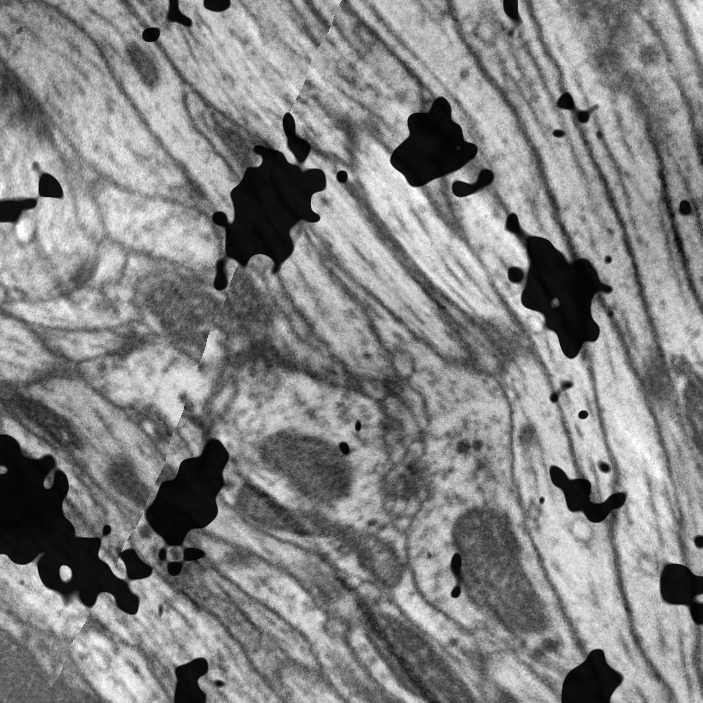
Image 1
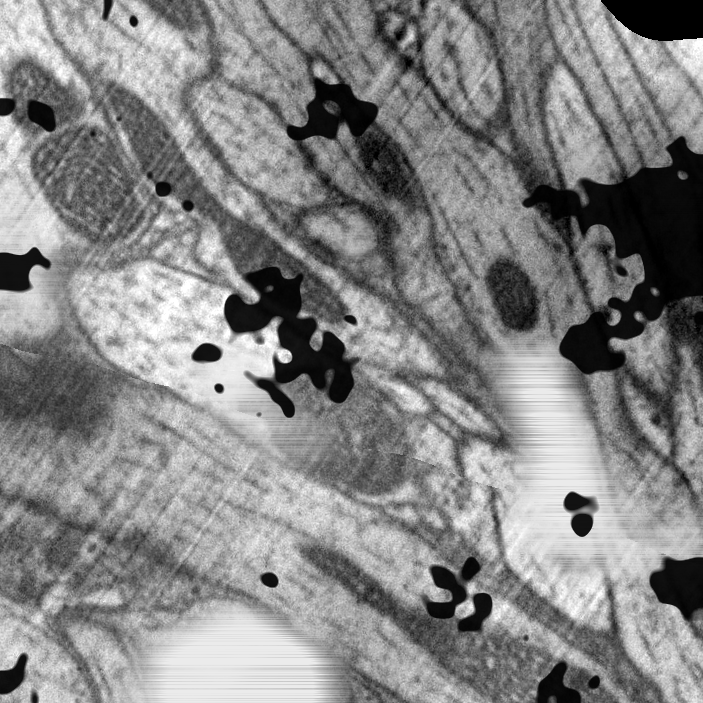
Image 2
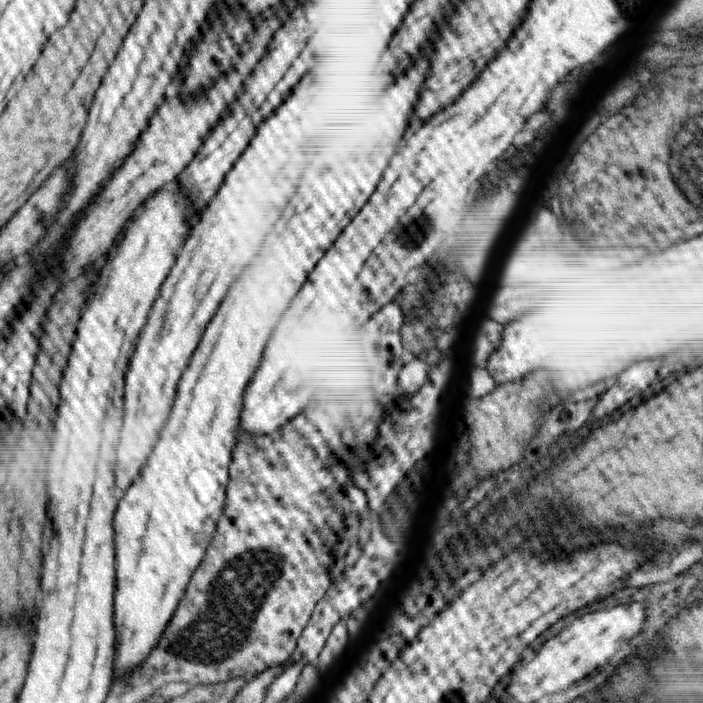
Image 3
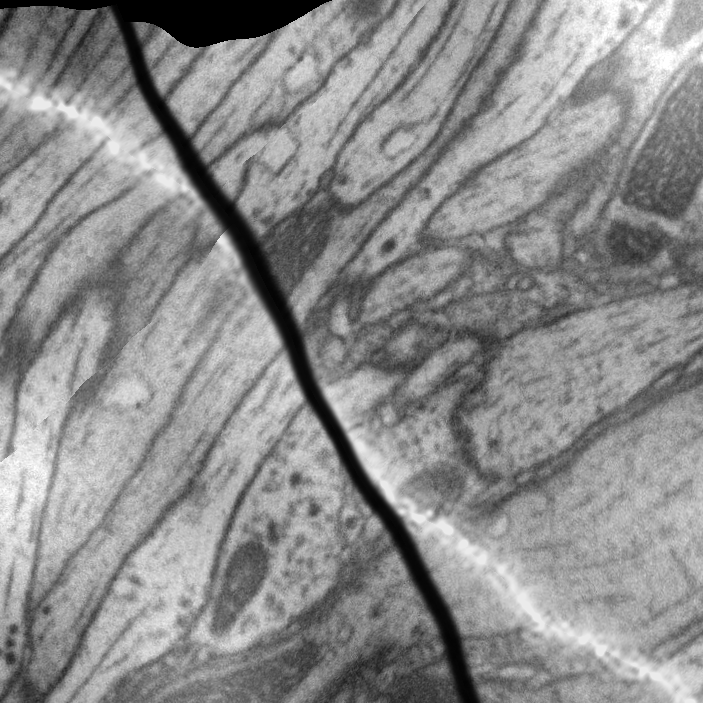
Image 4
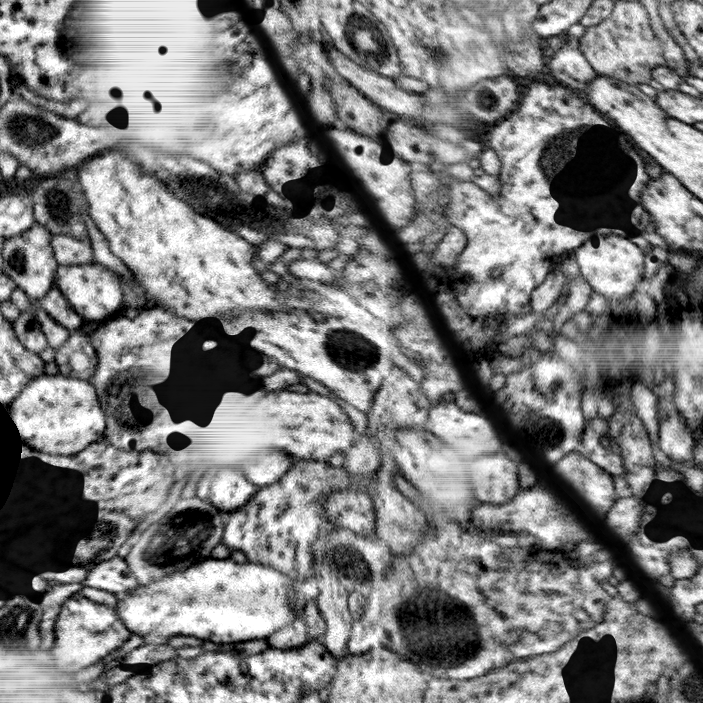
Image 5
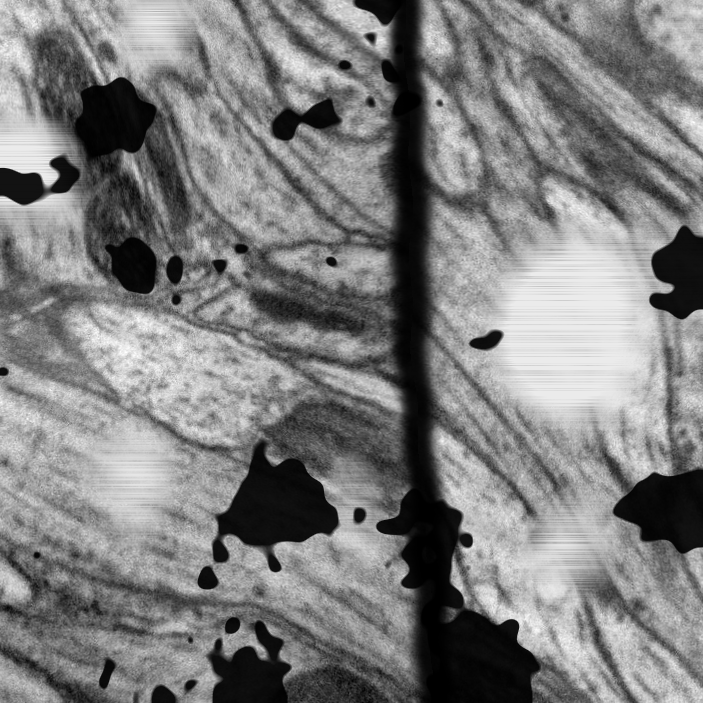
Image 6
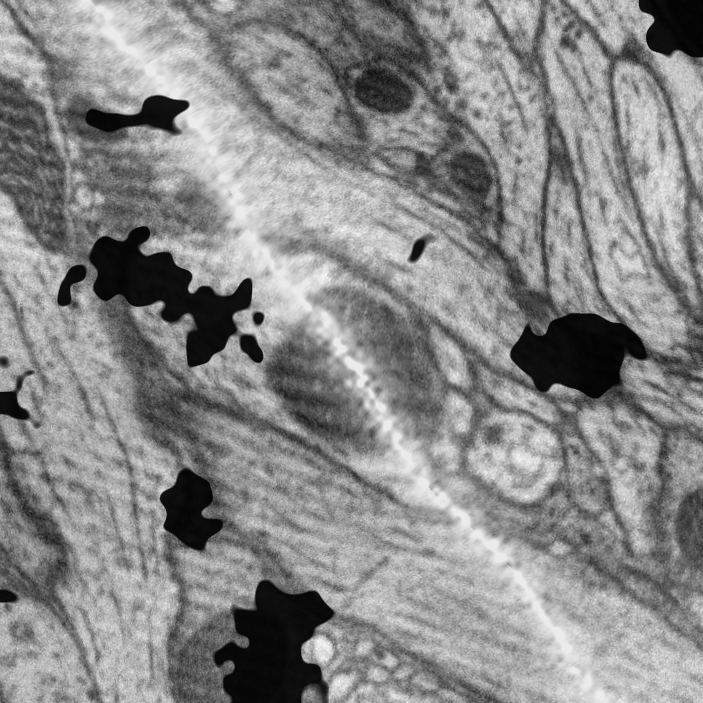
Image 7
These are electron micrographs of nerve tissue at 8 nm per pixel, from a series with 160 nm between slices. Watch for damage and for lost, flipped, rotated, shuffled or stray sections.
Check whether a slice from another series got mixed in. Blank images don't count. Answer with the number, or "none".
5

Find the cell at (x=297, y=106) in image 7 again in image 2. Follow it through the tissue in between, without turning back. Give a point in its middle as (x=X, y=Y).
(x=264, y=153)

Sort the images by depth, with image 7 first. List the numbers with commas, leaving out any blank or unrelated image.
7, 2, 6, 4, 3, 1

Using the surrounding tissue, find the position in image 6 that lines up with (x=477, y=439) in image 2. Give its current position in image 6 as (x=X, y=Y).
(x=457, y=473)

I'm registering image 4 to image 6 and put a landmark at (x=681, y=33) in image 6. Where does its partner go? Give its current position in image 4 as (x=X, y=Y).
(x=56, y=19)

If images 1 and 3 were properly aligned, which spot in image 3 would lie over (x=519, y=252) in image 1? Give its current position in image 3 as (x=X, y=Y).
(x=192, y=251)

